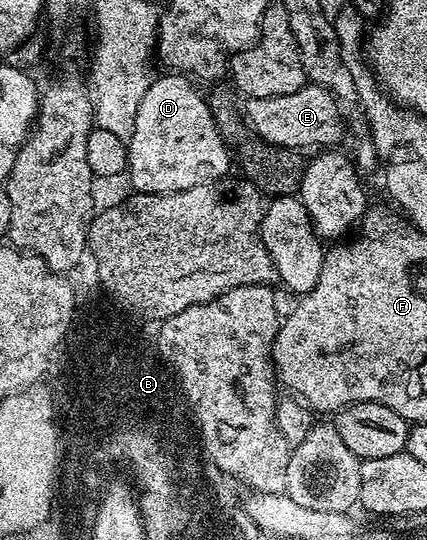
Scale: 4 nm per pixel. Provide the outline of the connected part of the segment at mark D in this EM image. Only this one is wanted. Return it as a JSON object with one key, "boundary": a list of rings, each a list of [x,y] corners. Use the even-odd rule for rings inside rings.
{"boundary":[[[162,73],[153,80],[150,88],[142,94],[140,109],[137,110],[138,129],[134,137],[133,170],[134,181],[146,190],[162,192],[183,191],[196,185],[216,183],[227,178],[229,167],[232,167],[232,155],[226,142],[216,129],[216,121],[210,112],[210,105],[205,94],[201,95],[195,84],[181,73]]]}

